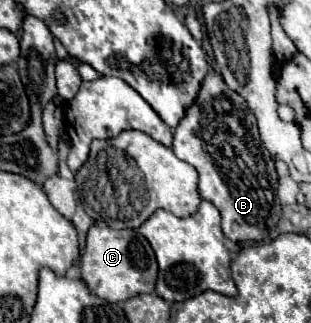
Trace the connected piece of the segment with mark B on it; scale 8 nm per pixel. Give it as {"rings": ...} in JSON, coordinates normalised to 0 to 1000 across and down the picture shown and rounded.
{"rings":[[[682,217],[643,291],[559,402],[559,477],[617,508],[643,545],[637,594],[714,663],[714,718],[746,749],[849,749],[900,675],[894,545],[868,471],[842,452],[830,390],[791,316]]]}

